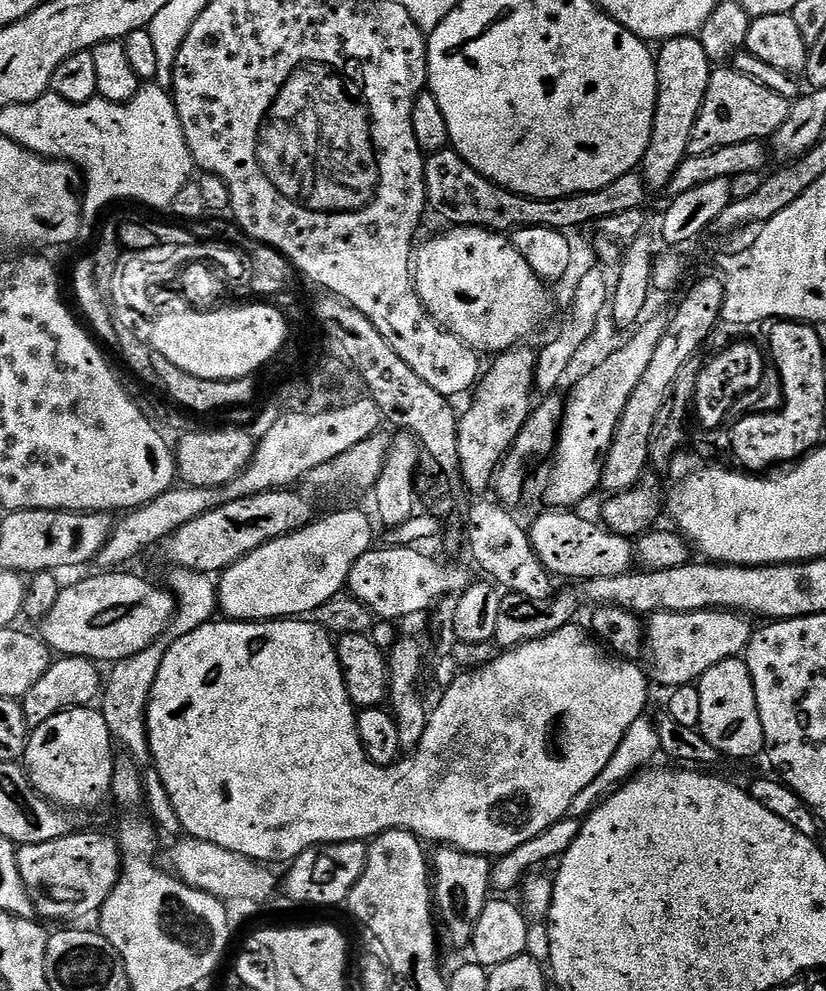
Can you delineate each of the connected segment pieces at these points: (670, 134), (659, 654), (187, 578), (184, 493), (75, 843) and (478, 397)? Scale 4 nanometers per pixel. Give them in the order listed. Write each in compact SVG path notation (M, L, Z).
M675 36L663 41L655 53L656 62L656 109L652 123L652 137L646 146L646 154L642 161L642 175L645 185L656 192L663 193L674 178L674 170L682 166L682 162L690 155L688 147L694 134L694 126L698 122L698 114L702 110L702 102L706 98L706 90L710 86L710 78L714 71L711 60L706 58L706 50L702 50L702 42L696 36Z
M709 610L706 612L653 612L646 620L646 639L644 642L643 655L648 656L648 664L646 663L646 672L650 677L653 685L661 684L664 690L671 690L673 688L681 688L683 684L696 684L701 676L706 674L706 670L710 670L710 666L718 666L718 662L723 660L737 659L747 649L749 638L752 637L754 628L750 626L751 621L747 615L738 612L729 612L727 610Z
M173 567L171 571L166 587L175 596L177 606L172 621L168 623L166 634L160 635L154 643L146 646L146 650L125 660L115 661L111 665L112 673L109 676L107 673L100 698L100 711L106 718L107 728L113 739L119 745L121 743L128 750L127 755L140 766L151 763L147 726L148 700L154 678L158 678L158 670L162 667L162 658L166 658L166 650L173 640L198 630L203 624L209 623L218 612L218 584L209 573L178 567Z
M369 398L356 400L353 404L344 404L327 408L324 412L315 410L288 410L283 413L264 432L264 437L259 437L256 452L252 460L246 466L246 470L238 478L234 478L230 483L224 484L220 488L189 488L187 486L173 486L167 492L163 492L158 498L154 498L149 504L144 504L141 508L133 508L125 511L123 515L115 521L108 541L102 546L98 557L99 567L104 570L120 570L131 562L135 556L143 554L147 548L154 544L159 545L162 541L172 536L186 522L192 522L194 518L200 518L210 510L218 506L226 506L238 498L246 498L254 494L263 492L274 492L277 490L288 490L303 481L316 467L323 463L330 462L331 459L338 458L340 454L357 446L360 442L365 442L372 435L377 433L382 425L382 417L378 406Z
M77 830L70 836L63 836L62 838L54 838L54 842L42 842L41 844L21 844L17 847L16 857L18 858L18 874L22 876L22 882L26 886L26 890L30 894L30 898L36 903L37 913L42 917L49 916L52 920L68 920L64 922L72 922L75 916L88 916L99 913L102 905L106 902L106 898L110 898L113 886L116 885L116 878L120 871L120 850L115 839L112 840L108 836L103 836L100 832L83 832Z
M521 342L515 348L507 348L499 353L492 365L487 365L474 391L468 409L459 417L457 426L458 458L465 489L469 493L484 494L492 488L496 468L504 461L504 455L512 448L512 443L522 426L532 415L534 407L534 385L536 382L537 349L527 348Z

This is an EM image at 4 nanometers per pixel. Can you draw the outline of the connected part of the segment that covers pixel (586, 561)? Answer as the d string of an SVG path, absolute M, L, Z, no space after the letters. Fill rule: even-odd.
M547 510L536 521L530 525L530 535L532 546L536 551L537 558L546 572L553 577L565 576L568 580L583 582L590 578L610 578L623 572L629 571L634 562L634 544L629 537L619 536L617 532L612 532L605 528L603 523L587 520L584 516L579 516L576 510Z

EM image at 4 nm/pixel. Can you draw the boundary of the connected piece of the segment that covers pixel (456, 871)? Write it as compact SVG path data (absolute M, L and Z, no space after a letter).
M440 846L435 851L436 857L433 855L430 860L434 873L434 912L442 928L444 923L448 931L449 942L456 948L467 949L472 942L474 926L490 899L493 861L487 856L460 852L451 846Z

